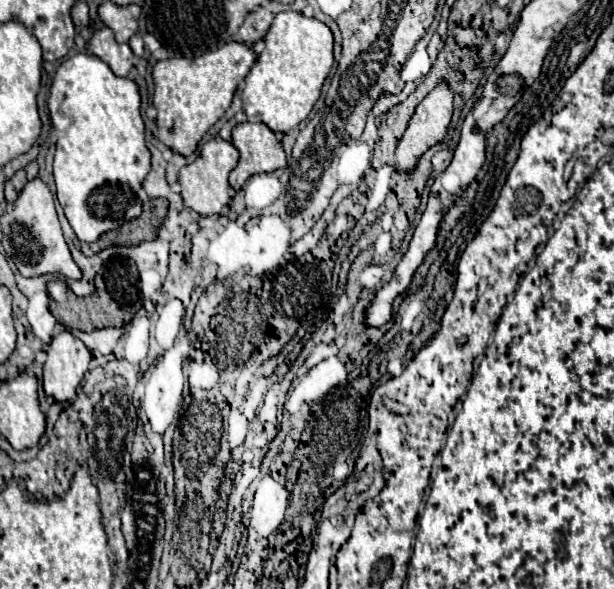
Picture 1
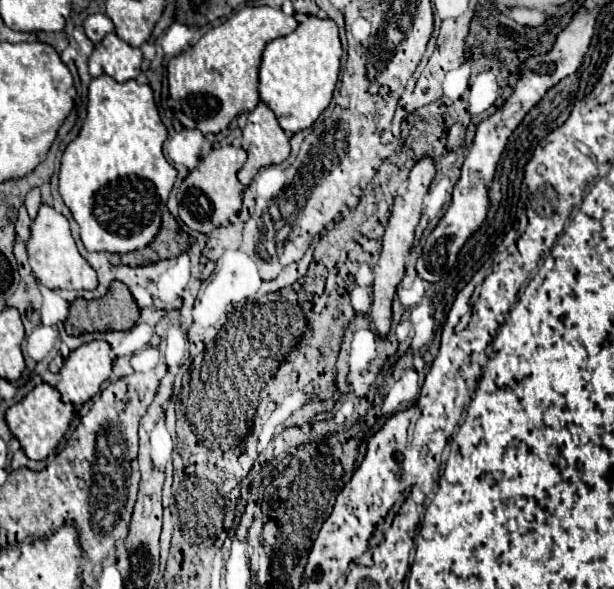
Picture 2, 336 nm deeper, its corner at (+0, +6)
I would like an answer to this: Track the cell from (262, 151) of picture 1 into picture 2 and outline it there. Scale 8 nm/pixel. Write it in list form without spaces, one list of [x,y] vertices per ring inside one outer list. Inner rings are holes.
[[[260,102],[248,114],[248,126],[244,128],[242,148],[246,150],[248,160],[238,172],[238,180],[244,186],[252,182],[254,174],[260,168],[282,164],[290,156],[288,136],[280,128],[274,112],[264,102]]]

